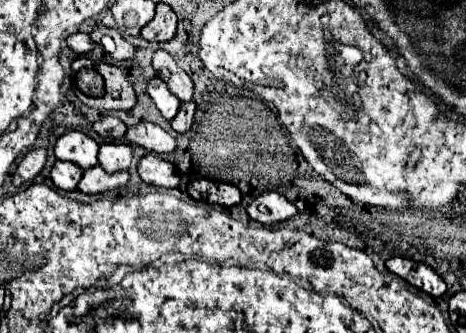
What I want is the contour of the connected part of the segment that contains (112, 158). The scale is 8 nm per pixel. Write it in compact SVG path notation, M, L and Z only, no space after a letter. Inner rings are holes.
M108 142L100 146L98 152L98 164L106 172L118 172L118 170L128 170L132 160L132 148L124 142Z

